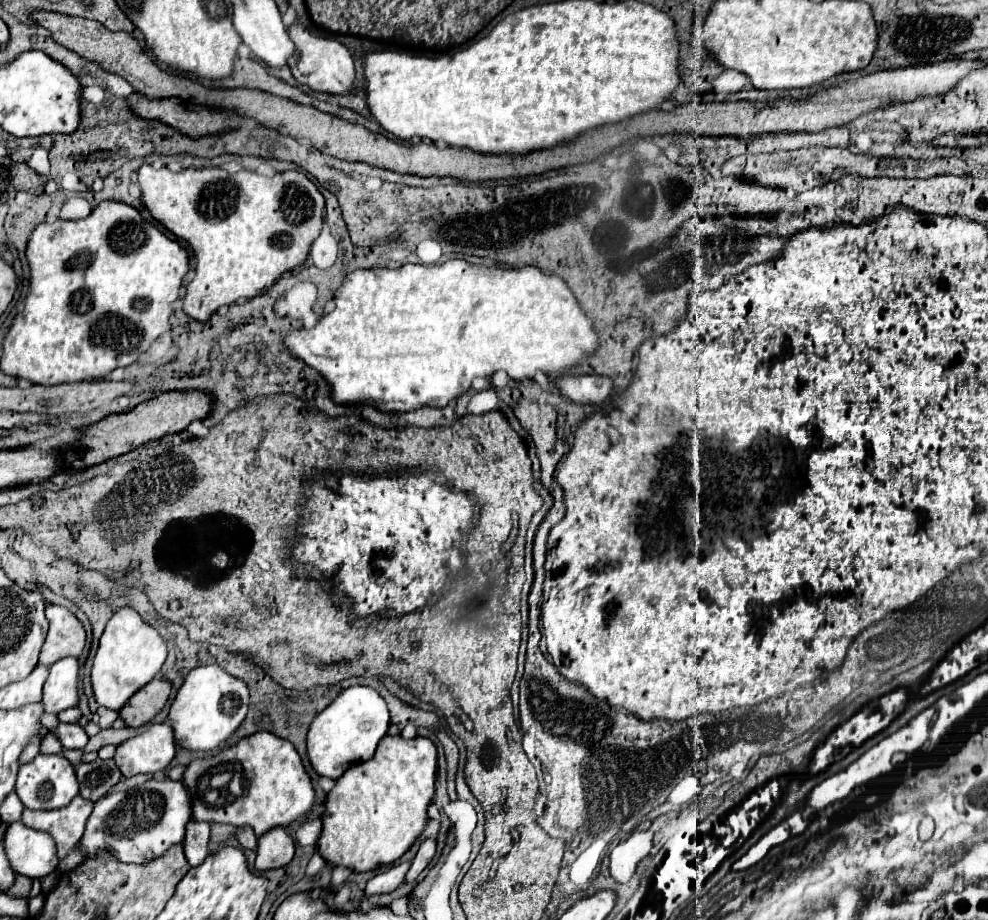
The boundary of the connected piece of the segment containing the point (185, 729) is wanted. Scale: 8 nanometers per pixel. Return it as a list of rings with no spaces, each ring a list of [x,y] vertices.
[[[209,664],[197,666],[185,676],[179,692],[175,694],[167,718],[171,720],[175,742],[181,748],[213,750],[231,738],[231,734],[239,728],[241,720],[245,718],[247,708],[249,708],[247,684],[239,678],[233,678],[217,664]]]

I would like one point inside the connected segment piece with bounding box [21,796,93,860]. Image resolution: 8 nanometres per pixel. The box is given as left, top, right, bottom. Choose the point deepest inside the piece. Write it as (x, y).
(66, 825)

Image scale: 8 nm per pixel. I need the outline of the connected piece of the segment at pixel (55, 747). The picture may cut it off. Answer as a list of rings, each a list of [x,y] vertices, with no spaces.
[[[47,732],[45,738],[41,740],[41,754],[59,754],[61,748],[63,748],[61,742],[59,742],[57,736],[51,734],[51,732]]]

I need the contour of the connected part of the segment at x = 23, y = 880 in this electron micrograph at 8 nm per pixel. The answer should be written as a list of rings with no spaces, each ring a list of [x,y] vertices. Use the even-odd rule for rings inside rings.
[[[17,874],[15,876],[15,884],[13,884],[13,888],[7,894],[15,896],[15,898],[27,898],[29,892],[31,892],[31,878]]]

